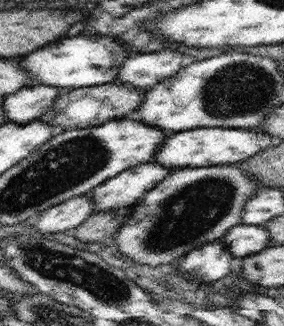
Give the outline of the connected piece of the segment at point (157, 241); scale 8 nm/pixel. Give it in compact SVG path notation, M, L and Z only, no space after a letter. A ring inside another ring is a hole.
M235 164L171 169L167 178L163 178L125 211L125 226L121 226L119 233L114 236L114 242L121 254L135 262L151 267L168 267L190 250L225 237L232 226L241 223L244 204L256 192L256 182L244 168Z

